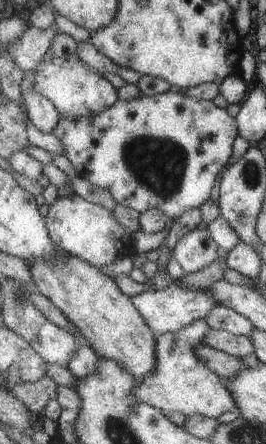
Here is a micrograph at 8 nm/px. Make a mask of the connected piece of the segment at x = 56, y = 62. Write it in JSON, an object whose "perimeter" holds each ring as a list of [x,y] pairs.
{"perimeter":[[[60,32],[55,36],[53,46],[50,48],[50,52],[53,54],[51,60],[47,58],[43,64],[36,69],[35,92],[49,97],[49,100],[55,103],[55,106],[57,106],[62,116],[71,116],[71,118],[79,119],[83,117],[91,118],[91,116],[95,116],[95,114],[103,114],[107,108],[111,108],[111,106],[119,100],[119,96],[117,96],[118,87],[110,80],[107,80],[105,76],[101,76],[101,73],[98,71],[89,70],[90,66],[79,58],[77,46],[79,46],[79,42],[67,33]]]}

